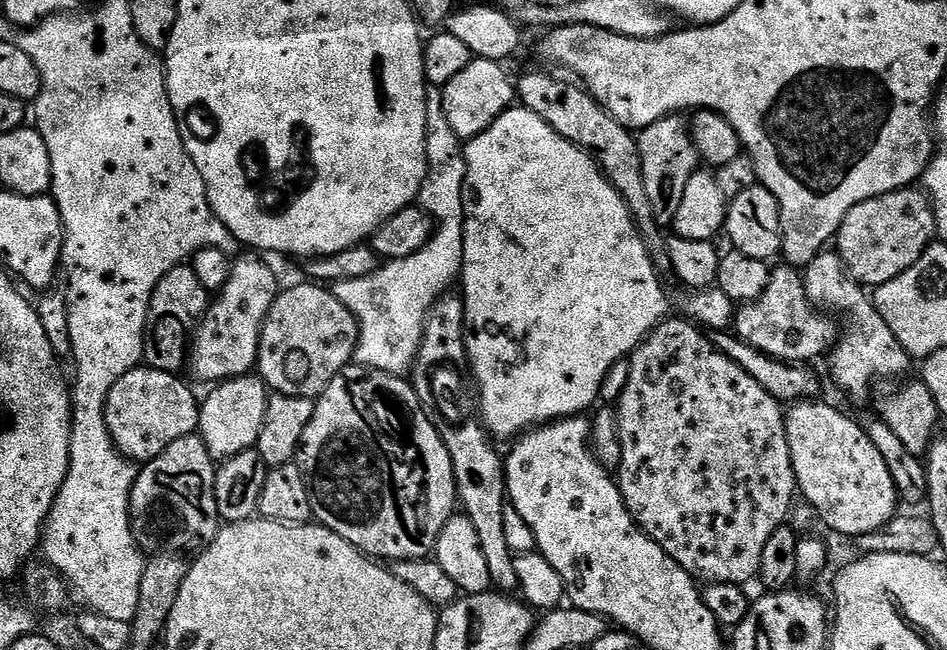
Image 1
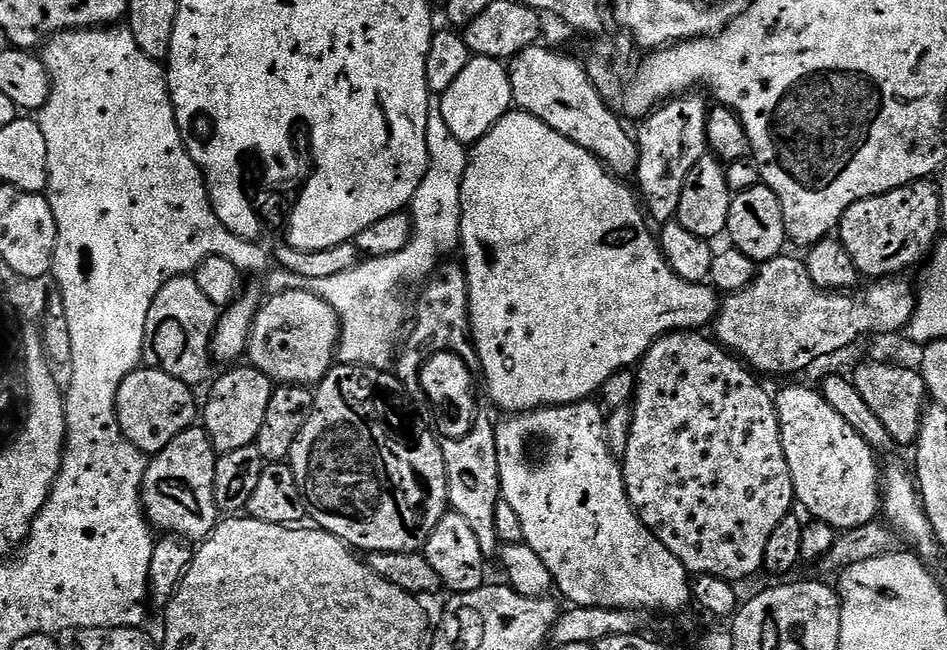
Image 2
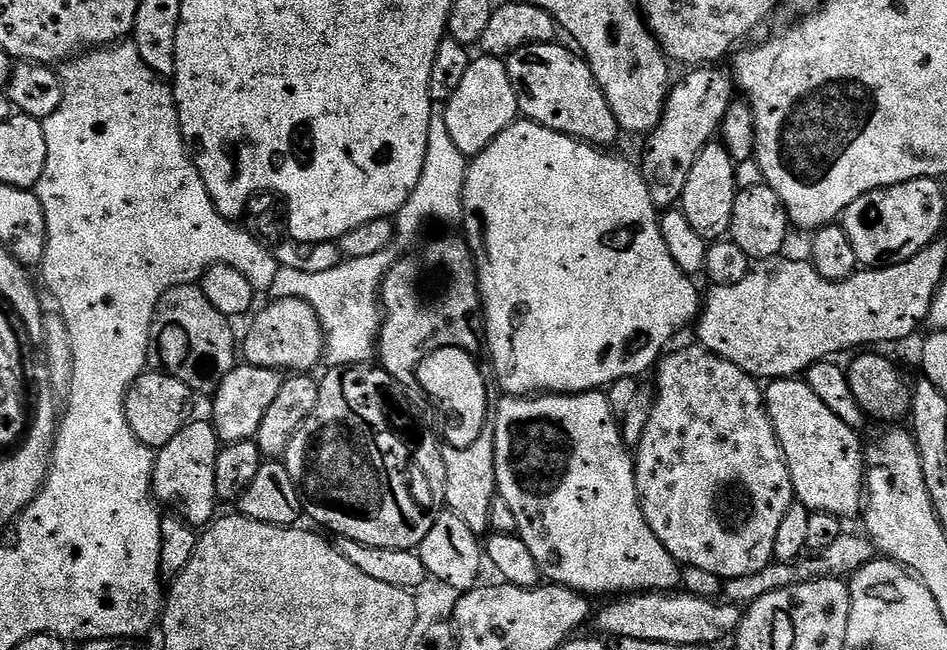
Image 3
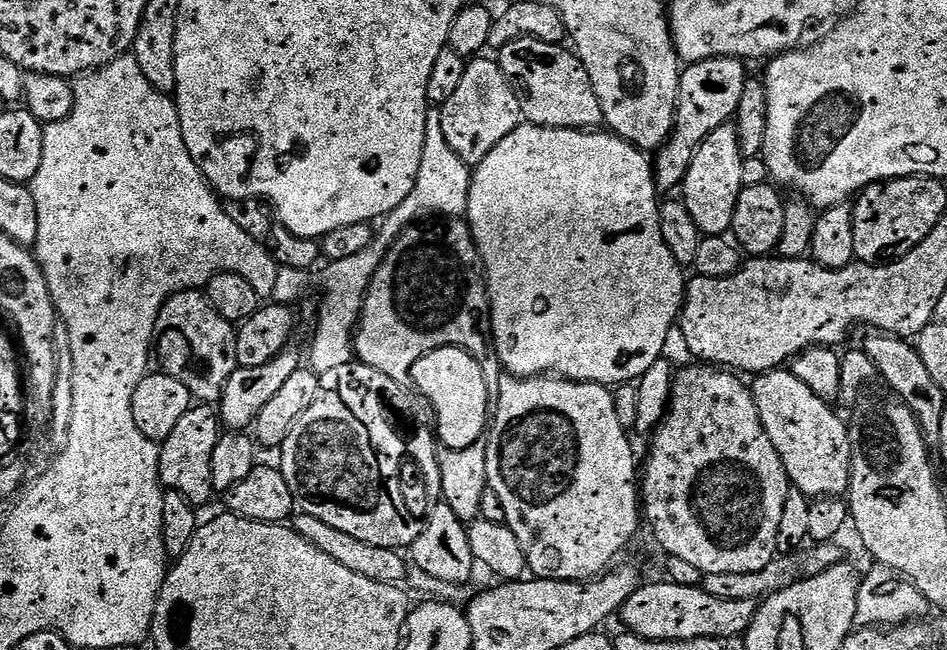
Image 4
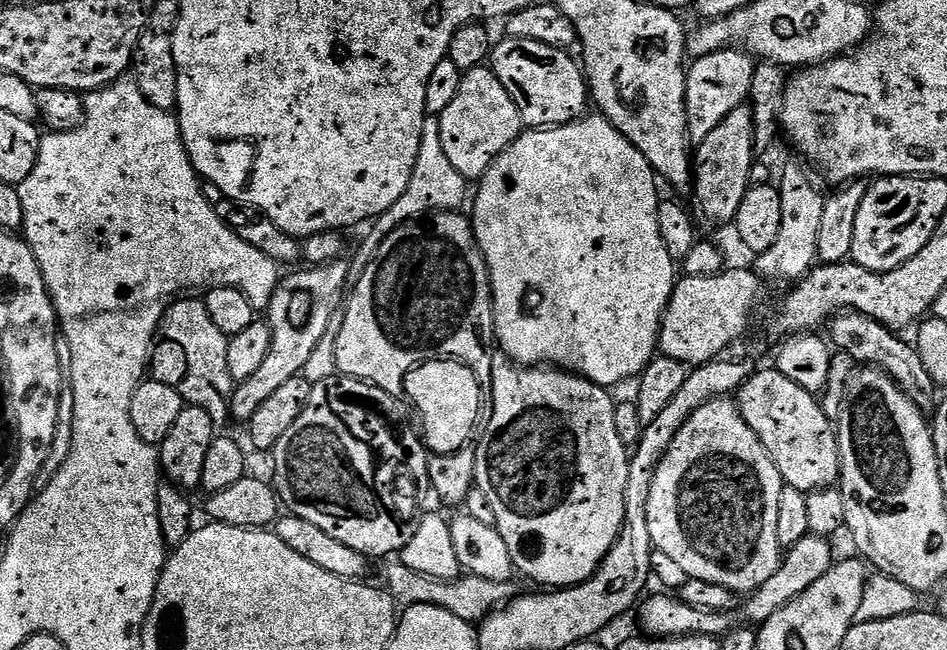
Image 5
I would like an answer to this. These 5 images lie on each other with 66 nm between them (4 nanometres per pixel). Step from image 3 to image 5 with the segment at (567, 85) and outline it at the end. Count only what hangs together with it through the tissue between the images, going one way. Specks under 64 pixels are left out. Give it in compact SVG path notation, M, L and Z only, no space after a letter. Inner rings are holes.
M508 36L504 41L497 43L492 49L490 67L493 74L506 86L510 98L514 98L514 106L518 106L521 125L525 129L535 130L561 124L573 124L585 115L590 108L590 93L588 81L583 67L572 57L571 51L554 46L546 46L546 42L534 42L530 38L514 38Z

